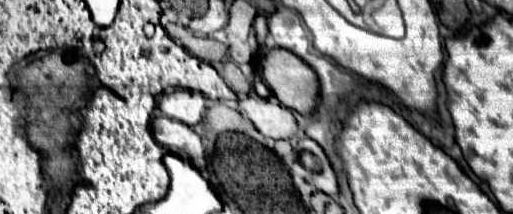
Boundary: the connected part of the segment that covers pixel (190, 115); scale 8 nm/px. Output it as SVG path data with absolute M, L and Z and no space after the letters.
M188 90L164 94L162 100L158 102L158 108L172 120L196 126L204 114L204 96L200 92L188 92Z

